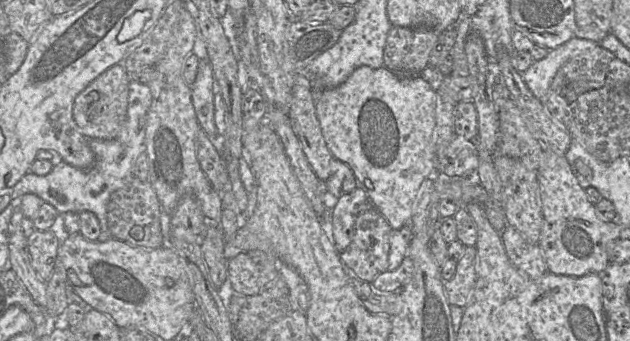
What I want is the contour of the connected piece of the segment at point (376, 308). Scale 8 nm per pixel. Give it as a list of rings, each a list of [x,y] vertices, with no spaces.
[[[345,267],[354,288],[365,308],[372,314],[394,316],[403,306],[401,291],[383,292],[374,288],[371,282],[358,278],[348,267]]]

